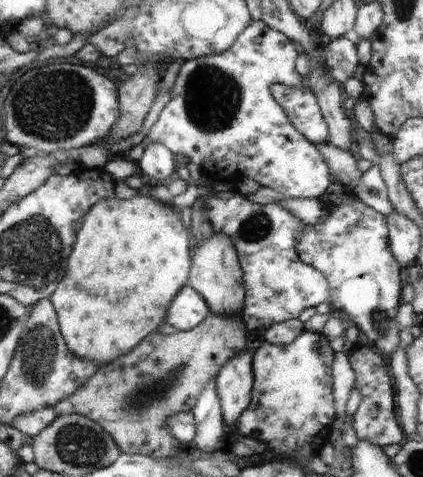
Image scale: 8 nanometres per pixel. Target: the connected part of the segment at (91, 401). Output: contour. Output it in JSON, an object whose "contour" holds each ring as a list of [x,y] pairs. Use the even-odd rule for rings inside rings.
{"contour":[[[210,312],[206,319],[187,332],[177,330],[170,335],[152,332],[130,353],[99,367],[99,371],[71,396],[59,401],[53,408],[57,416],[80,414],[101,425],[126,455],[142,454],[153,458],[178,458],[183,451],[181,443],[171,434],[167,421],[178,412],[190,412],[200,392],[214,382],[219,369],[238,353],[244,351],[246,331],[241,317],[222,318]]]}

